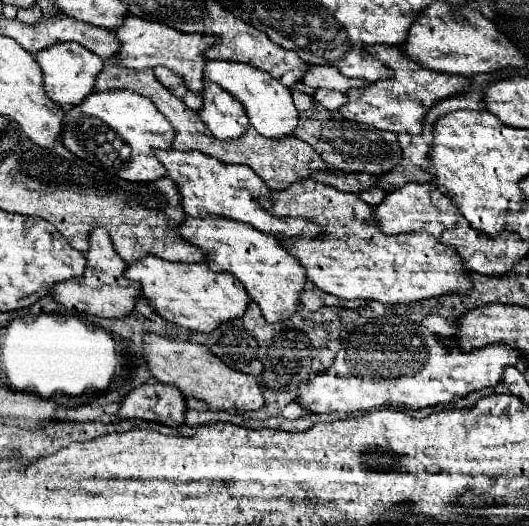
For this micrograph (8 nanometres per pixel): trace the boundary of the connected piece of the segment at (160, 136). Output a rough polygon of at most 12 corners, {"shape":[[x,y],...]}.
{"shape":[[133,91],[63,111],[63,145],[125,181],[157,181],[173,127]]}

